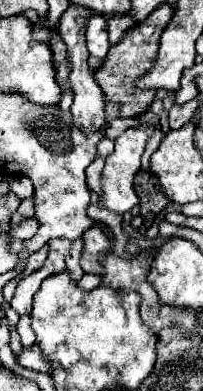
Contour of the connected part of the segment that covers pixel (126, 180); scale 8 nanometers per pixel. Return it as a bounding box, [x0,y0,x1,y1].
[103,123,157,213]

